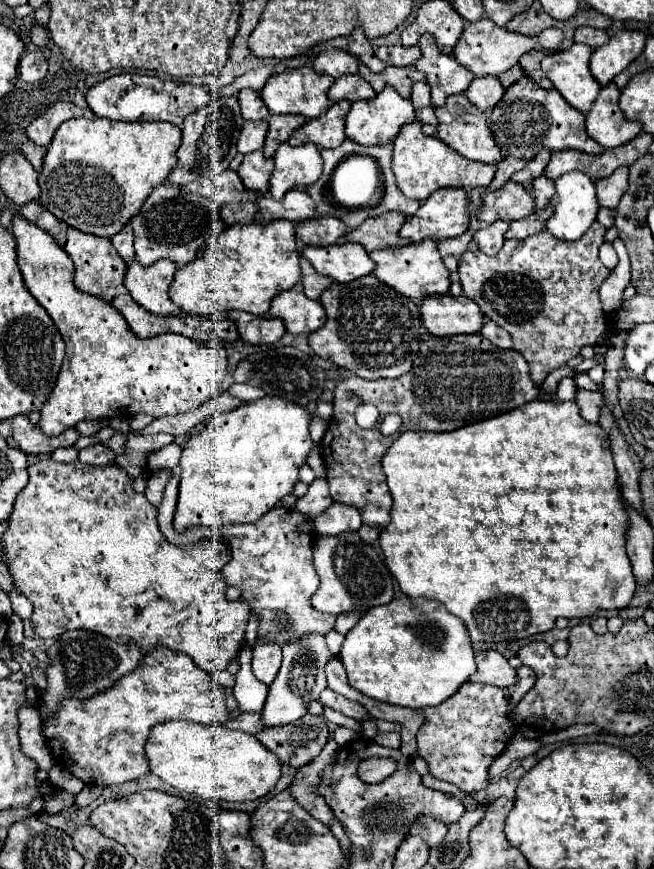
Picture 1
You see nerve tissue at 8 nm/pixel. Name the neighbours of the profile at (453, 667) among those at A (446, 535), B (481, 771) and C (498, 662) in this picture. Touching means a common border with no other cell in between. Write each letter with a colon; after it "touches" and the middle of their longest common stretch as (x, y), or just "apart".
A: touches (447, 609)
B: touches (444, 699)
C: touches (475, 665)

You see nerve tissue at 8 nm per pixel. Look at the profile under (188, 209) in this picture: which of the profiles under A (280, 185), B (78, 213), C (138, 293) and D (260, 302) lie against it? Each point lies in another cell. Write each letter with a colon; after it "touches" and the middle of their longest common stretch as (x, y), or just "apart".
A: apart
B: touches (144, 201)
C: touches (157, 261)
D: touches (202, 248)

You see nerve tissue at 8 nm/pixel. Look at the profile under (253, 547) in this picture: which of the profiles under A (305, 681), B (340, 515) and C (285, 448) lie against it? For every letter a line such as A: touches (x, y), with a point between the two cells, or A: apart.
A: touches (302, 637)
B: touches (312, 528)
C: touches (250, 521)

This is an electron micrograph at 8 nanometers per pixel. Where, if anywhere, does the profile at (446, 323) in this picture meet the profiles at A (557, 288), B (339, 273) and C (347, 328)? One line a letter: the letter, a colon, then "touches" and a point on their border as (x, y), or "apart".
A: touches (476, 304)
B: apart
C: touches (420, 316)

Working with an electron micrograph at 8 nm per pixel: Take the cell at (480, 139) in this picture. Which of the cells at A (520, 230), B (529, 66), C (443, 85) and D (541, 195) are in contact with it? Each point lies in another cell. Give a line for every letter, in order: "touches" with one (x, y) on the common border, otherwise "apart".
A: apart
B: apart
C: touches (447, 98)
D: apart

